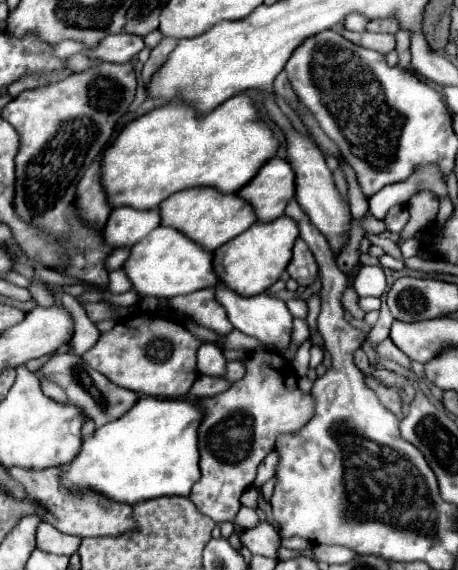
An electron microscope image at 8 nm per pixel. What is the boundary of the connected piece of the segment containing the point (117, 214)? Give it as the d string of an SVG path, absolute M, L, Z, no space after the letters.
M120 206L114 208L104 230L104 238L114 248L134 246L144 236L148 236L156 226L160 226L160 208L140 212L136 208Z

